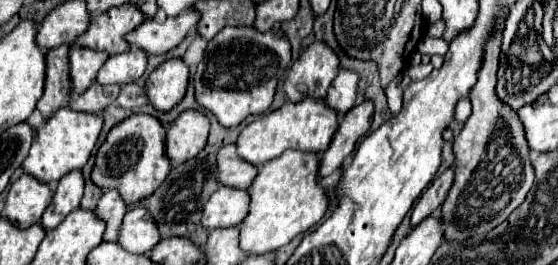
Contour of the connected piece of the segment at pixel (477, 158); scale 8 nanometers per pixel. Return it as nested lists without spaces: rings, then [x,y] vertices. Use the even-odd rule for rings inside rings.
[[[504,24],[498,26],[486,46],[482,68],[478,72],[478,82],[470,90],[472,114],[466,120],[462,132],[454,138],[456,178],[446,202],[442,204],[446,240],[464,240],[492,230],[494,226],[504,222],[504,218],[508,218],[514,208],[522,204],[534,182],[534,166],[528,158],[530,148],[524,138],[524,128],[518,112],[510,106],[504,106],[504,102],[496,98],[496,72],[502,28]],[[462,154],[468,160],[462,160]],[[458,170],[462,170],[466,176],[458,176]]]

